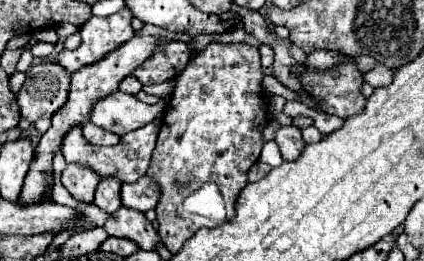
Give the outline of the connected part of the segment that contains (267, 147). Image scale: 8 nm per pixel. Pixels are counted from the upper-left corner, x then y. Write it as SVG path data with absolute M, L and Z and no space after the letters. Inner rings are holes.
M266 141L266 143L264 143L262 153L260 153L260 161L268 163L270 167L278 167L278 165L284 161L282 155L280 155L280 151L278 151L278 145L276 145L274 141Z

